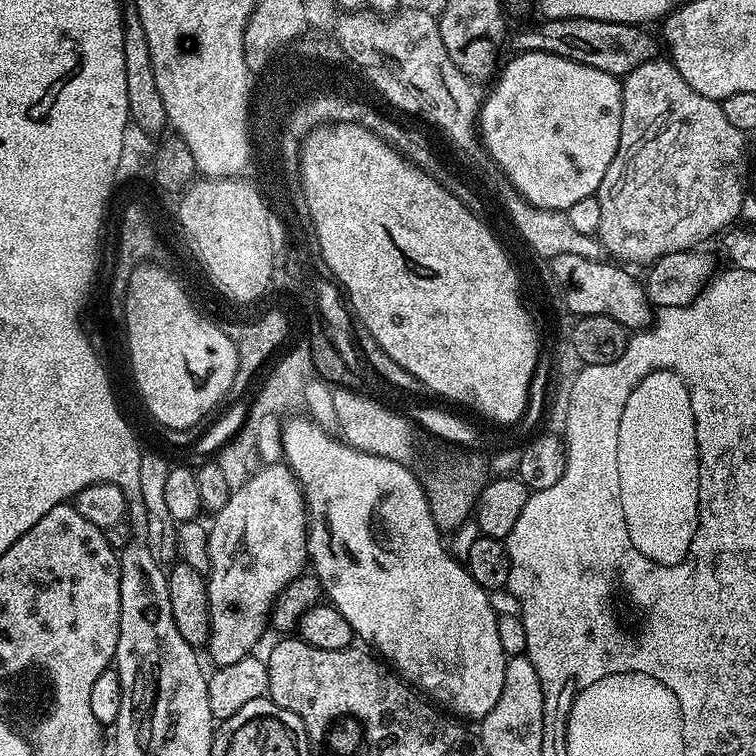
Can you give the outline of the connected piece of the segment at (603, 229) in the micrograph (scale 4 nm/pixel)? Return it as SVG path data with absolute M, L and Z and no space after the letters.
M657 58L651 60L623 77L622 126L618 138L618 150L614 154L614 162L610 162L610 166L606 170L606 178L602 178L600 189L595 194L598 198L598 206L602 206L602 222L598 235L605 253L613 261L623 262L628 266L633 266L632 264L648 266L651 265L652 261L671 252L695 249L701 245L698 243L708 239L722 228L724 228L723 230L731 229L739 221L736 219L739 218L740 211L744 208L744 191L748 188L748 148L744 145L744 140L746 140L745 133L740 132L738 126L733 126L726 119L723 103L698 94L698 90L694 90L694 86L690 86L690 82L686 82L686 78L682 78L682 74L678 74L678 70L672 65L671 59Z

